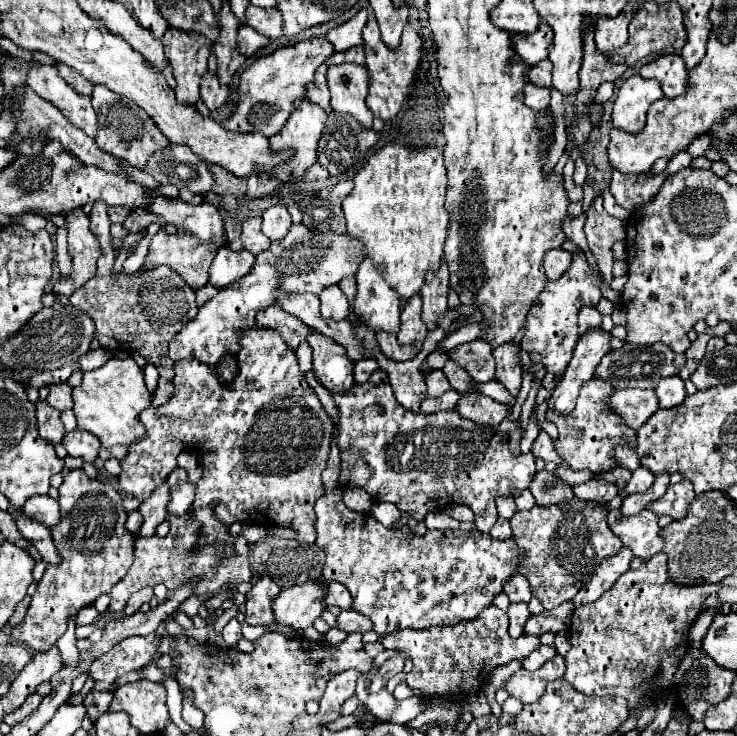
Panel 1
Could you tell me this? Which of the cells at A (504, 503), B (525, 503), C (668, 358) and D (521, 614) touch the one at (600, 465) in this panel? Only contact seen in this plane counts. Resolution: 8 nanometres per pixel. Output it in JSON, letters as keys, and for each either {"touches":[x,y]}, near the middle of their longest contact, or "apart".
{"A":"apart","B":"apart","C":{"touches":[606,379]},"D":"apart"}

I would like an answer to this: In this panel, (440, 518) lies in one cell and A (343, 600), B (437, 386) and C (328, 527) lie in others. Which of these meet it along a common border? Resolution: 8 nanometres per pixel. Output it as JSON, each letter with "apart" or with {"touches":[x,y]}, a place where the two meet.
{"A":"apart","B":"apart","C":{"touches":[452,528]}}

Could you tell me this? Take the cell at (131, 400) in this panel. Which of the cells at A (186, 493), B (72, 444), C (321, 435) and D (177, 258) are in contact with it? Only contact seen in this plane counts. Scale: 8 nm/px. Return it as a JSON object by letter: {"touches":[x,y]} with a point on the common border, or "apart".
{"A":"apart","B":{"touches":[92,434]},"C":{"touches":[143,425]},"D":"apart"}

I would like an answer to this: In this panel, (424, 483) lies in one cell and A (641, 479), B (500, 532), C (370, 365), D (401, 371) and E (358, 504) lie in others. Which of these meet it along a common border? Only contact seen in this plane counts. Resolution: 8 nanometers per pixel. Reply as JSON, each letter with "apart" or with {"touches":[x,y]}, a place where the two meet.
{"A":"apart","B":{"touches":[492,525]},"C":{"touches":[368,377]},"D":{"touches":[394,393]},"E":{"touches":[361,488]}}

